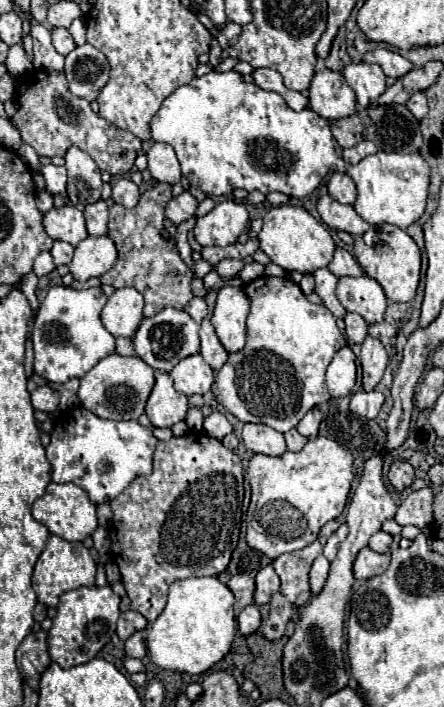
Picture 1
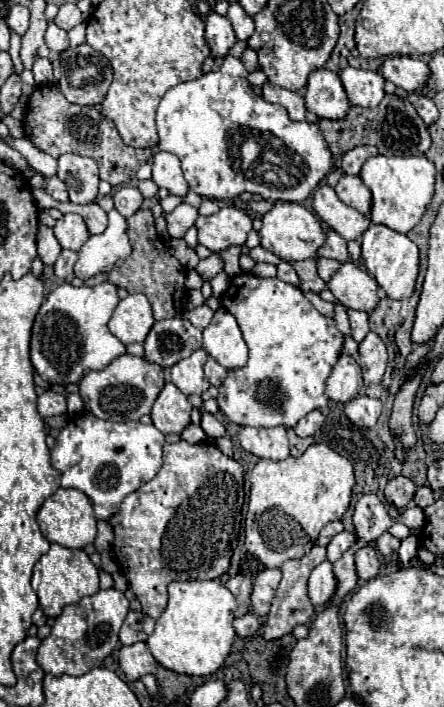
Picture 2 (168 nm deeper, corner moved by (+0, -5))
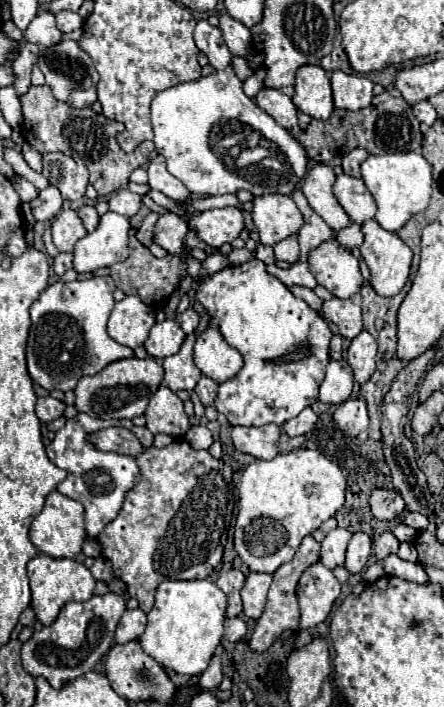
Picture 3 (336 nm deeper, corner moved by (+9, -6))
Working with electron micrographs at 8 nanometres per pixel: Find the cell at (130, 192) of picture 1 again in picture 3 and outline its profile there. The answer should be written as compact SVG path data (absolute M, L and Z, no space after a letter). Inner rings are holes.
M119 189L109 197L109 209L125 215L125 217L133 217L141 207L141 197L131 193L129 189Z

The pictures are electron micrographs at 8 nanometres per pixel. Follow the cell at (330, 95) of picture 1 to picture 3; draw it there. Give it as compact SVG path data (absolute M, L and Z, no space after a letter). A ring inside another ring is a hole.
M303 65L297 71L293 103L299 111L315 119L329 119L335 111L329 75L319 65Z

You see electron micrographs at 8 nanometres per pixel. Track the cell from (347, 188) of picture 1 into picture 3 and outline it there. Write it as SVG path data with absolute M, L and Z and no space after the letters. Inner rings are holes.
M339 175L333 185L333 195L337 197L337 201L347 211L353 223L363 225L367 219L373 219L377 207L375 207L373 195L367 191L361 179Z

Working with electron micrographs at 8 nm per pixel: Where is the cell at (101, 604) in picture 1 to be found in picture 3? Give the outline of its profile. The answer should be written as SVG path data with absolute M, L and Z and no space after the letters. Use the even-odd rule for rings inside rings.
M105 593L105 595L93 595L85 603L69 601L55 623L43 627L41 631L35 631L33 637L23 645L21 659L27 673L33 677L43 675L51 687L59 689L65 681L71 681L87 671L91 671L97 661L111 649L115 627L125 611L125 601L121 595Z

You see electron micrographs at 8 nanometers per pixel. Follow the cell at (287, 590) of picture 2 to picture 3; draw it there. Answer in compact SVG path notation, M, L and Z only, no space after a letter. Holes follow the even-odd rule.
M309 535L301 541L299 545L299 551L295 553L295 557L287 563L283 563L275 573L273 573L273 583L271 583L271 589L269 589L269 597L267 597L267 605L265 605L265 611L263 615L257 619L257 627L251 635L251 641L249 641L249 647L255 649L255 651L265 651L271 647L271 643L283 633L283 631L297 631L299 629L299 619L301 619L301 611L299 611L299 605L297 605L297 597L295 597L295 587L297 587L297 581L301 577L301 573L319 561L319 551L321 551L321 545Z

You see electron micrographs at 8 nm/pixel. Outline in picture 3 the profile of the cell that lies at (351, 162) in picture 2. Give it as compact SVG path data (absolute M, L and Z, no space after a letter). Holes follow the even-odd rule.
M353 149L351 153L343 155L343 163L341 163L343 173L345 173L345 175L351 175L351 177L359 177L359 165L361 165L367 157L369 157L369 153L363 151L363 149Z

